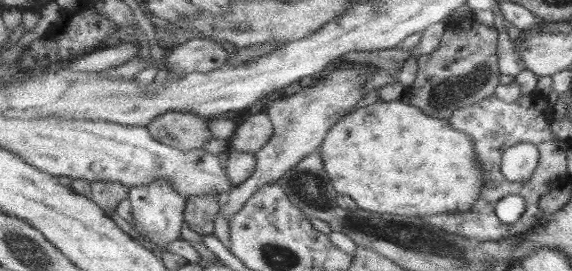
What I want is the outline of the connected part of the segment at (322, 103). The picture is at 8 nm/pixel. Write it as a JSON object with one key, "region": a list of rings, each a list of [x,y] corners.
{"region":[[[339,61],[335,66],[336,70],[319,79],[317,85],[305,88],[298,94],[294,93],[291,97],[268,103],[265,110],[274,123],[274,138],[257,153],[256,173],[248,181],[232,189],[229,202],[221,210],[229,223],[250,202],[250,199],[258,194],[261,187],[280,181],[309,155],[320,150],[325,143],[326,135],[365,98],[362,89],[366,87],[368,77],[375,74],[376,65]]]}

